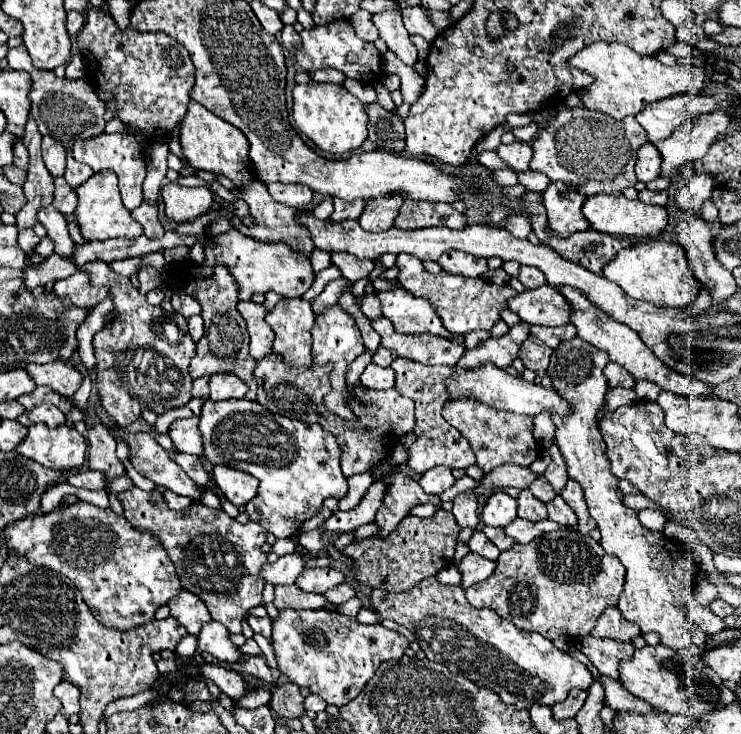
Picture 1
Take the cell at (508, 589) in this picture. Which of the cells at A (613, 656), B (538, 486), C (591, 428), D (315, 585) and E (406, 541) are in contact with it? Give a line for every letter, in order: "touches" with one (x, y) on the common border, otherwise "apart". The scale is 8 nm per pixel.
A: touches (580, 636)
B: apart
C: touches (620, 563)
D: apart
E: apart

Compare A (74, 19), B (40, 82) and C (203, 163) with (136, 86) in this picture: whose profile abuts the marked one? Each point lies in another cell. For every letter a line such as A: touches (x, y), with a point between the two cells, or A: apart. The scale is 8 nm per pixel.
A: touches (82, 24)
B: touches (105, 111)
C: touches (185, 113)

